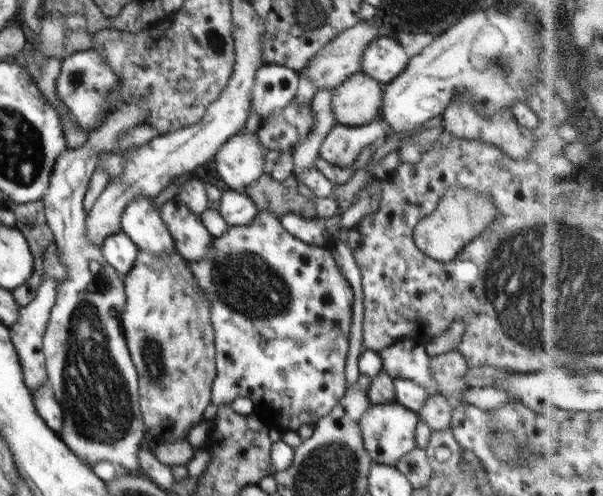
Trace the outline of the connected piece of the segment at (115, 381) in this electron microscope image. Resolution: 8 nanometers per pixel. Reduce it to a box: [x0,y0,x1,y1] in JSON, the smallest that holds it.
[43,98,150,472]

